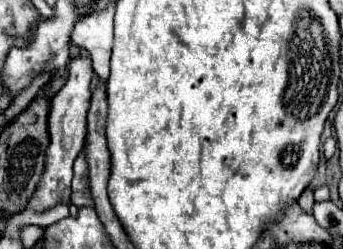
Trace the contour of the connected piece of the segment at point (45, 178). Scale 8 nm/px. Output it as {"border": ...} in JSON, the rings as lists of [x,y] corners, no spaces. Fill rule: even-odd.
{"border":[[[84,50],[84,54],[76,60],[70,60],[68,64],[68,82],[66,86],[52,98],[50,102],[50,118],[48,118],[48,134],[50,134],[50,146],[46,152],[46,168],[42,174],[42,180],[38,182],[38,188],[34,196],[30,198],[26,210],[44,212],[56,204],[66,202],[69,206],[70,216],[76,217],[78,208],[70,202],[70,182],[72,182],[72,164],[86,142],[86,116],[90,108],[90,80],[92,80],[92,58]]]}

